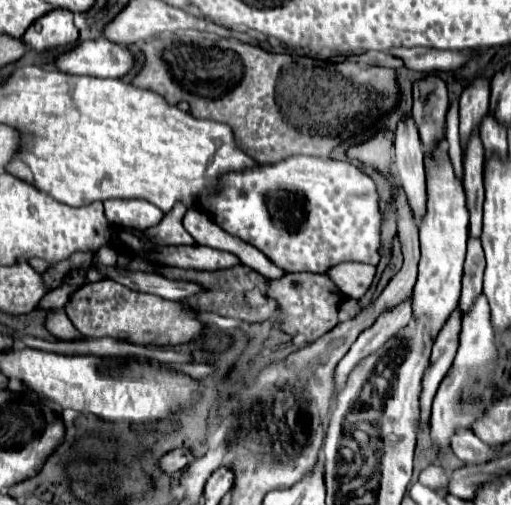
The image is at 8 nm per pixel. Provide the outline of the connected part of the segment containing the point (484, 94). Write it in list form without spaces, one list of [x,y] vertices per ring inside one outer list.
[[[475,80],[471,86],[467,86],[463,90],[461,104],[459,104],[463,150],[467,148],[473,132],[477,128],[481,128],[487,112],[489,112],[489,82],[487,80]]]

